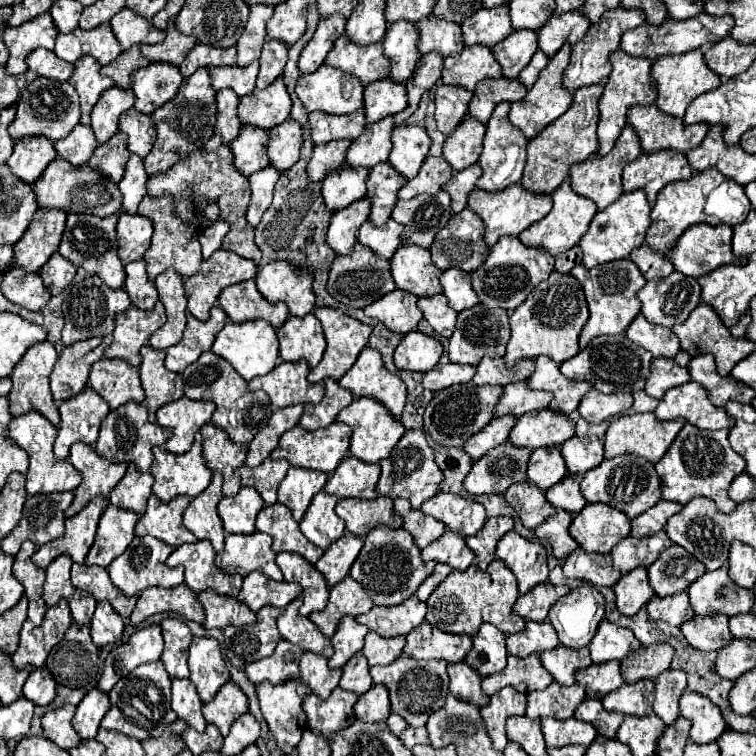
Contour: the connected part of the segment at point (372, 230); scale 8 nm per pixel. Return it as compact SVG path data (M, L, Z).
M392 218L384 226L374 226L370 220L366 220L360 228L358 242L370 250L374 250L378 256L390 260L392 254L398 250L402 244L402 226L394 222Z

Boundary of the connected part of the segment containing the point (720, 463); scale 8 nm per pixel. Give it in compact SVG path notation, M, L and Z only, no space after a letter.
M684 424L676 442L668 448L668 454L656 464L656 472L662 484L664 500L684 506L692 500L692 496L708 496L722 512L732 512L736 502L728 498L728 486L740 472L744 472L744 458L728 444L728 430L700 430L692 424Z

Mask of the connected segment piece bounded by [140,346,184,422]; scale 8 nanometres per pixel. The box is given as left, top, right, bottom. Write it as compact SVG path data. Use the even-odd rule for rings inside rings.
M142 346L142 364L140 364L140 380L146 392L146 406L150 420L156 420L156 410L168 402L174 402L184 396L182 374L170 372L164 368L164 352L154 350L152 346Z

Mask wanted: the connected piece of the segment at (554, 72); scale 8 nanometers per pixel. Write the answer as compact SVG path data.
M564 44L548 62L548 66L540 72L540 78L536 80L536 84L528 90L526 98L522 102L512 102L512 110L510 110L510 122L514 126L518 126L526 138L534 138L540 130L544 130L550 122L554 122L558 116L562 116L570 104L572 104L572 92L568 92L562 84L562 74L568 66L570 60L570 44Z

